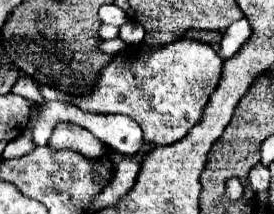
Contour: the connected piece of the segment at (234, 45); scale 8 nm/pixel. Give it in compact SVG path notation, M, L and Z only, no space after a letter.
M241 18L239 22L233 22L223 34L223 40L221 40L221 50L223 52L219 52L219 56L221 58L235 56L241 50L241 46L249 40L249 36L251 36L251 26L245 18Z

